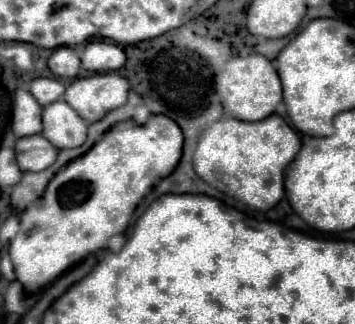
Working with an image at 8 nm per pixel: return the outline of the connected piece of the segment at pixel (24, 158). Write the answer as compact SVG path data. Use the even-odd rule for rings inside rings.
M42 135L22 137L16 141L16 157L22 171L44 171L58 157L58 149Z

